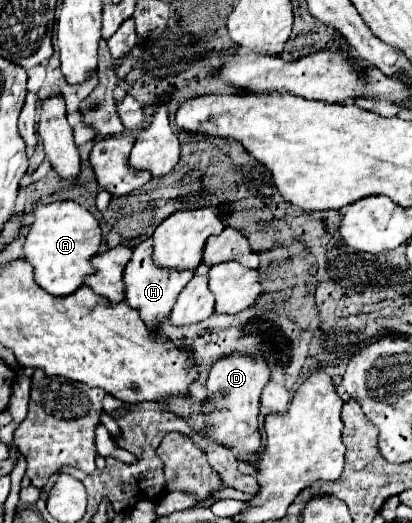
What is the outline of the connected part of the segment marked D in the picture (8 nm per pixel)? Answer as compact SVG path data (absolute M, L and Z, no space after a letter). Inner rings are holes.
M229 354L223 356L213 364L207 378L209 398L205 400L203 408L207 412L207 418L211 428L205 432L205 436L211 436L215 442L227 444L229 448L243 450L249 454L255 454L261 436L257 430L257 416L259 416L259 398L269 380L269 366L265 356L261 354Z

